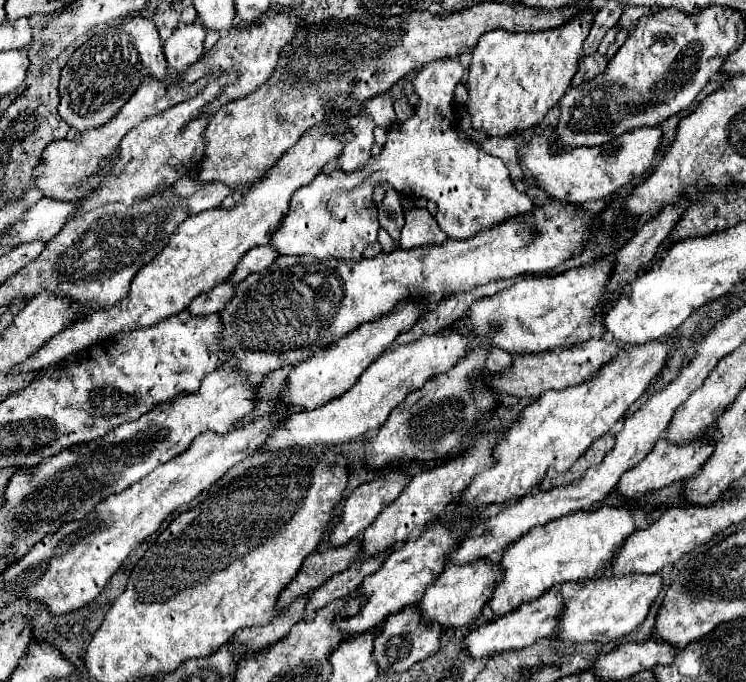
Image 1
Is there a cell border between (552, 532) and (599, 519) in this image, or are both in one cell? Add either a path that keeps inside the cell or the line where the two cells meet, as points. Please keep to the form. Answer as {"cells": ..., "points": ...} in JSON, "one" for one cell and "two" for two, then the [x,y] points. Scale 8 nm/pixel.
{"cells":"one","points":[[575,531]]}

